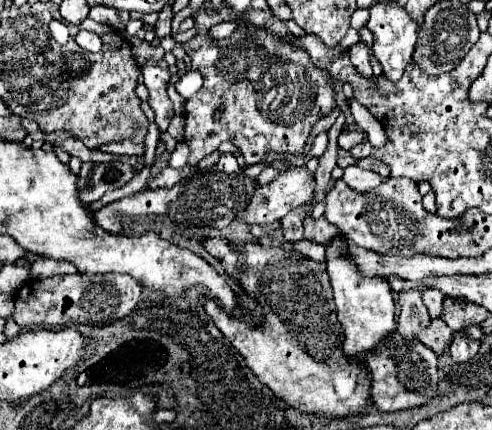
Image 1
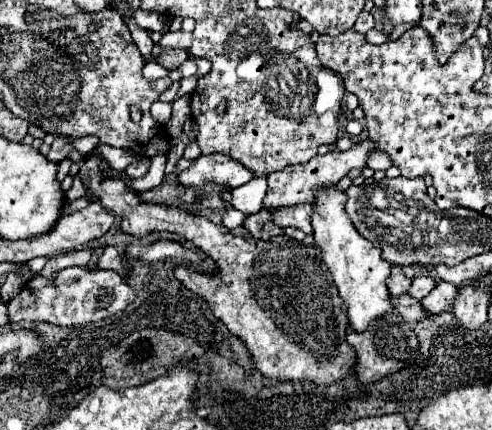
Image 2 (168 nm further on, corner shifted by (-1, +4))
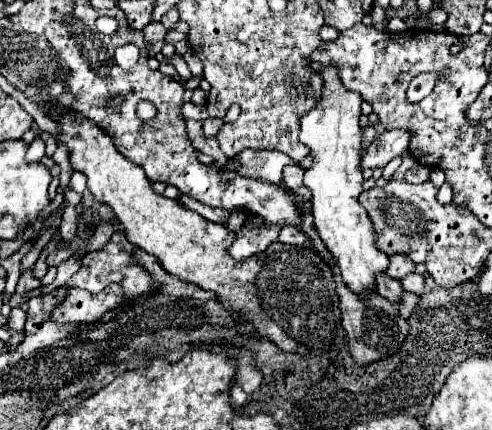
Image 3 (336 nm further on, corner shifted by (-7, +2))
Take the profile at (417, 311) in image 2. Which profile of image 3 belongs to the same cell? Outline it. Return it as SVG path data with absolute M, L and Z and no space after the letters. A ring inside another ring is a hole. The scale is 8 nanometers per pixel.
M380 274L376 292L378 292L380 296L384 296L386 300L390 300L392 304L396 304L396 306L398 306L398 304L400 304L400 300L402 300L404 288L402 288L402 284L400 284L398 280L392 280L392 278L388 278L386 274Z

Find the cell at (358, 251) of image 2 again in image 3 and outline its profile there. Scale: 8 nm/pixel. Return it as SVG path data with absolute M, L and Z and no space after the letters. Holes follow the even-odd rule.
M322 68L324 98L300 118L300 140L316 158L304 176L304 184L312 192L312 216L318 236L334 256L342 272L344 284L358 296L376 290L376 276L388 268L388 256L376 248L376 234L366 210L358 204L362 192L360 144L362 128L358 126L362 96L342 86L334 68Z

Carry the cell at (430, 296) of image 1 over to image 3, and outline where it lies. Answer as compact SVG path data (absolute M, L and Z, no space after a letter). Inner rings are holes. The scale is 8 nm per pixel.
M408 274L406 278L402 278L402 286L406 292L420 296L424 292L424 276L422 274Z

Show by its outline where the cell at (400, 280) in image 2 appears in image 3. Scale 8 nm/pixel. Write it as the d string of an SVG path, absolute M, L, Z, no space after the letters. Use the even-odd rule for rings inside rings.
M394 254L394 256L390 256L390 266L388 266L388 270L386 270L386 274L388 274L390 278L402 280L404 276L408 276L408 274L412 274L412 272L414 272L414 262L412 262L408 256L404 256L404 254Z

